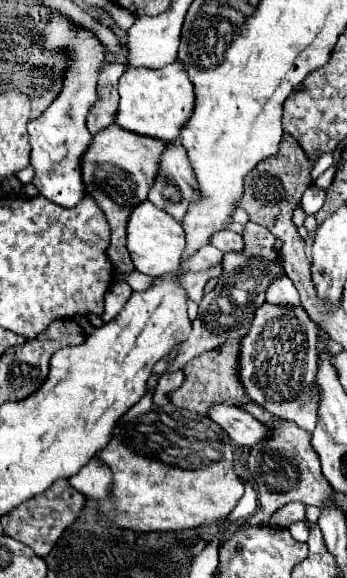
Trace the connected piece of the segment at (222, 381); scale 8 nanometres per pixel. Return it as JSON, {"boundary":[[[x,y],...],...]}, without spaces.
{"boundary":[[[235,339],[231,345],[221,345],[213,351],[207,351],[193,361],[189,361],[183,369],[185,381],[179,389],[169,395],[169,399],[175,407],[183,407],[189,411],[195,411],[199,415],[207,415],[207,407],[211,403],[229,403],[241,407],[243,403],[249,403],[243,385],[237,377],[237,359],[239,359],[239,341]]]}

